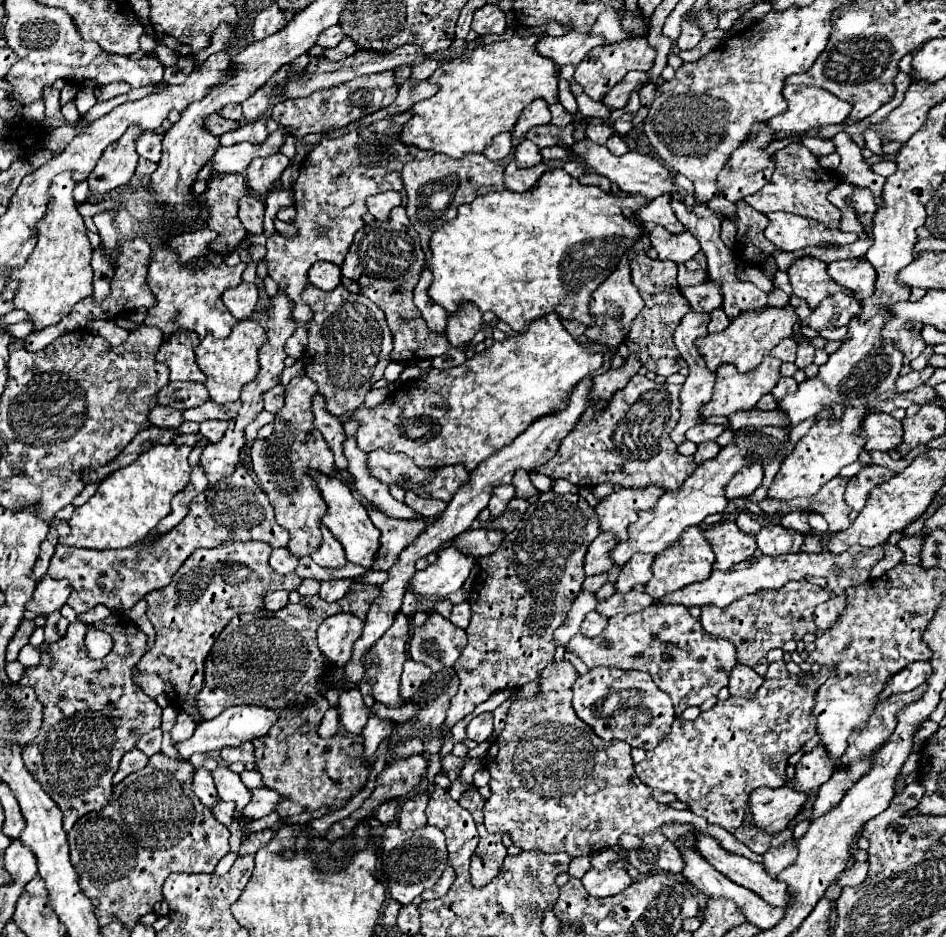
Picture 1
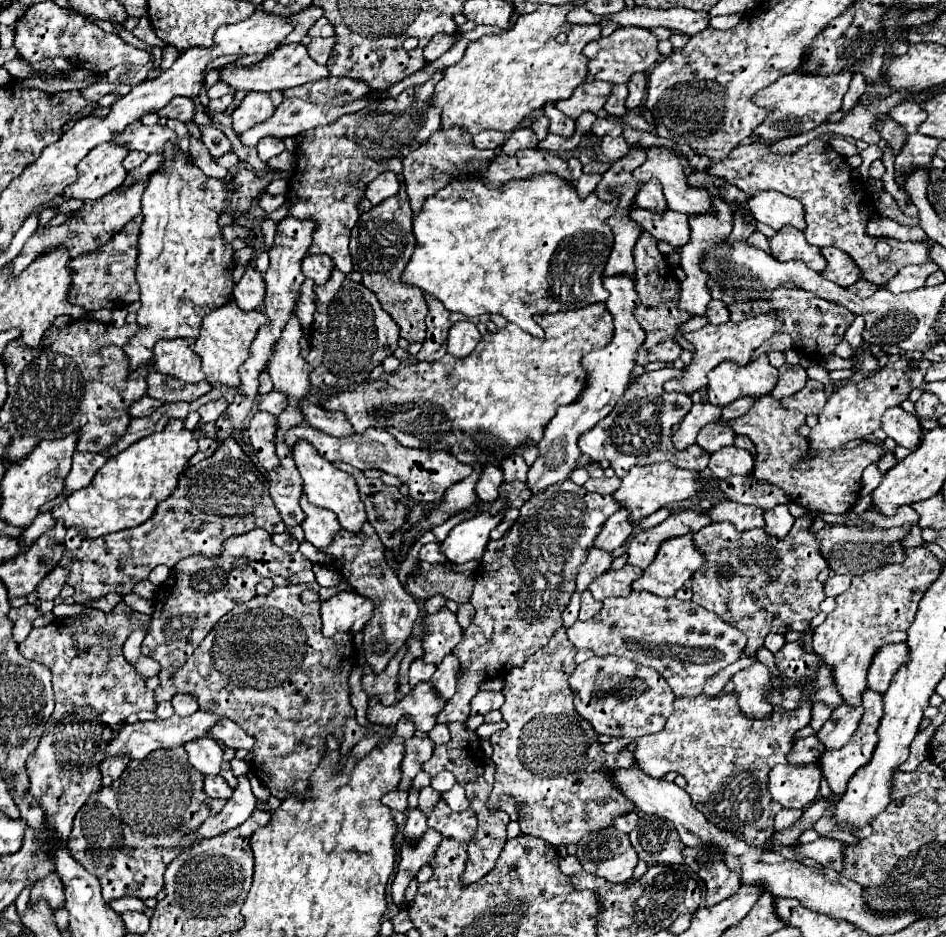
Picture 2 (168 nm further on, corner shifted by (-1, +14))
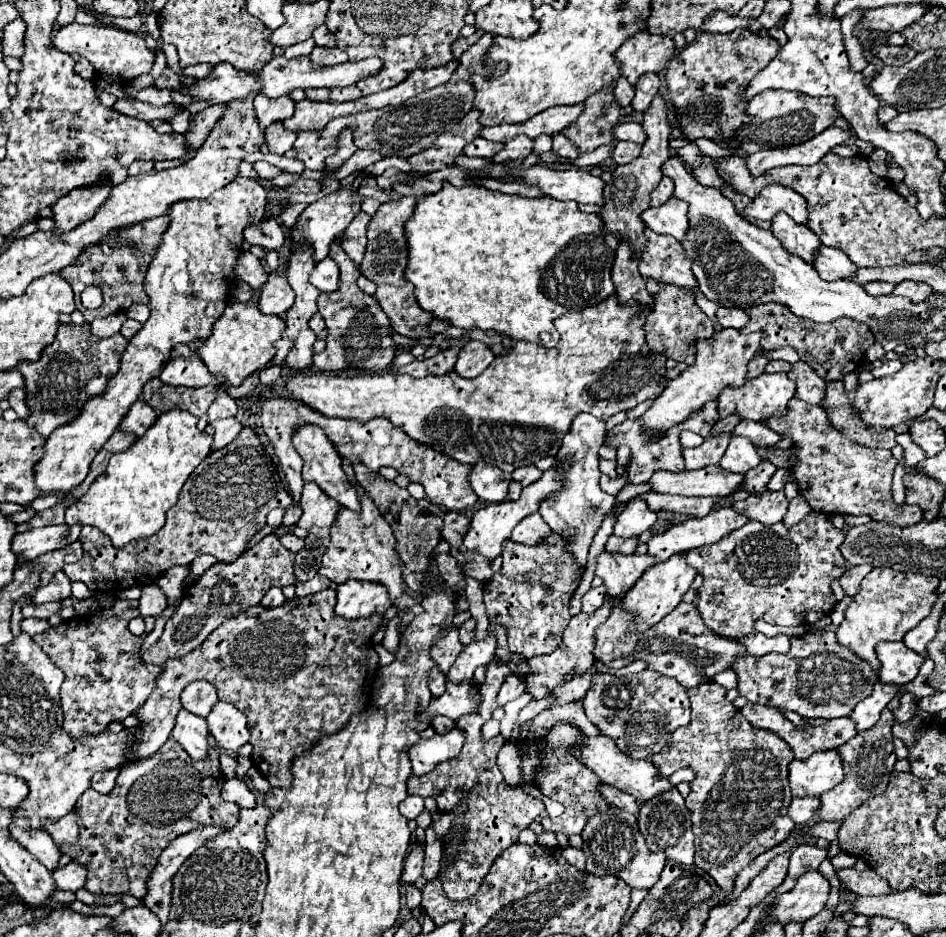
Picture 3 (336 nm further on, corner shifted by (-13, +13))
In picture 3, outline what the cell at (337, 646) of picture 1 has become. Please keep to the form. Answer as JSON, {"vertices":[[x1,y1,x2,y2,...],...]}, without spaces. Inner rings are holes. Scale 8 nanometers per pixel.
{"vertices":[[347,580,337,586,337,604,335,614,353,620,367,618,371,614,383,614,391,606,387,588,377,582,359,582]]}

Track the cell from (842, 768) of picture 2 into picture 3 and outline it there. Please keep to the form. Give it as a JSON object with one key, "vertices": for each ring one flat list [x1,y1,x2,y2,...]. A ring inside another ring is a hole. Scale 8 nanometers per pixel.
{"vertices":[[883,710,879,722,875,726,871,726,871,730,863,730,863,734,859,734,859,738,855,736,839,748,845,778,839,786,835,786,833,790,825,792,819,798,821,800,819,818,823,822,841,822,855,808,859,808,867,798,883,794,883,790,889,784,889,776,893,772,893,766,897,762,897,756,893,752,893,742,891,742,891,738,893,738,891,736,891,726,893,726,893,714,889,710]]}

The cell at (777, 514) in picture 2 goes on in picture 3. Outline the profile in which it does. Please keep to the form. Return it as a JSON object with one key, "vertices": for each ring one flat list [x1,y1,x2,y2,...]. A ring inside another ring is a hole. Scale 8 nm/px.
{"vertices":[[799,494,799,496,795,496,795,498,791,500,789,512,787,512,787,516,783,518,783,524,785,524,787,528,789,528,789,526,795,526,795,524,801,522,809,512,811,512,811,506,807,506,807,500]]}

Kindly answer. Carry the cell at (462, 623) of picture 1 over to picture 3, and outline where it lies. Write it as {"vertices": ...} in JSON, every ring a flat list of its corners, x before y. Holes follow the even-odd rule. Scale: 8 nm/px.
{"vertices":[[471,618,471,620,467,620,465,624,459,626,459,642,463,642,463,646,471,644,473,642,473,632,475,632,475,622]]}

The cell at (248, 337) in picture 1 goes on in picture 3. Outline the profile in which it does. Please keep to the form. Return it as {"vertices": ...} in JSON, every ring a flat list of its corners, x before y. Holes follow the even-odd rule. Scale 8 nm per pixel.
{"vertices":[[231,302,227,304,223,316,215,322,211,338,203,342,197,354,205,362,209,372,223,374,231,386,241,386,241,382,249,374,265,368,273,360,275,356,273,342,281,338,283,330,285,330,285,320,281,316,263,314,255,302]]}

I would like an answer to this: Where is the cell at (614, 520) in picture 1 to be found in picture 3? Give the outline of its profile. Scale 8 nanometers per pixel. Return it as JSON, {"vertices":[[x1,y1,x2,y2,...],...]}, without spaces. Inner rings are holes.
{"vertices":[[705,466,701,470,683,470,679,474,673,472,655,472,649,480,653,492,663,492,663,494,679,494,679,496,731,496,733,492,737,492,743,486,745,474,735,474,735,472,727,472,721,466]]}

